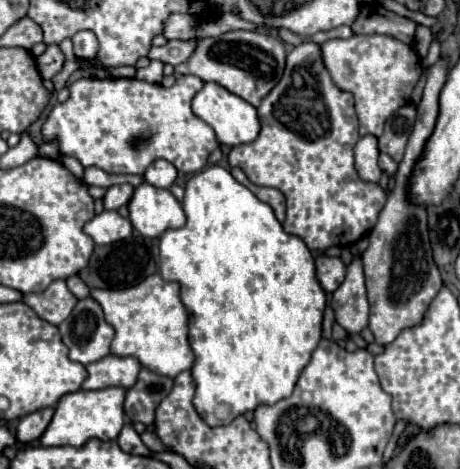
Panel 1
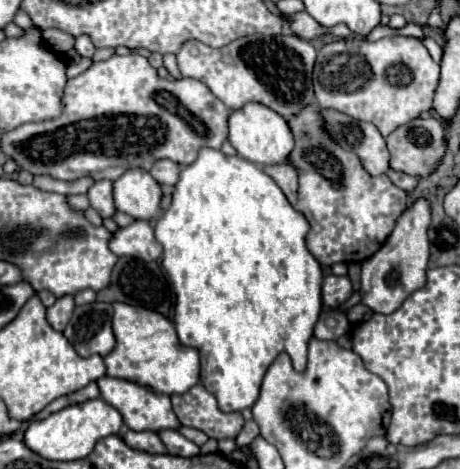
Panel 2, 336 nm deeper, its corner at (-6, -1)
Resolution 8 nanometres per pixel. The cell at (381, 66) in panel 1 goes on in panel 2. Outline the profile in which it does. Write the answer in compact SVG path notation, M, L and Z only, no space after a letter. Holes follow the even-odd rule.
M388 36L378 42L370 42L364 38L350 38L326 44L316 58L314 66L314 92L320 108L334 108L344 112L356 120L372 122L382 136L392 134L398 126L412 122L420 116L420 112L432 108L434 90L438 88L440 64L432 60L426 46L418 38L406 36Z

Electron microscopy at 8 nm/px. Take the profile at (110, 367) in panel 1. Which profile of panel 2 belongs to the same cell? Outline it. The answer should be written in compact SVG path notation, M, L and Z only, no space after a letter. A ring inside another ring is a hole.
M110 376L100 378L98 386L100 386L102 400L108 402L110 406L114 406L122 414L124 424L130 430L154 430L154 432L160 432L160 430L178 430L180 428L180 422L178 422L178 418L176 418L176 414L172 410L172 404L170 404L170 396L156 394L156 392L136 384L136 382L110 378Z

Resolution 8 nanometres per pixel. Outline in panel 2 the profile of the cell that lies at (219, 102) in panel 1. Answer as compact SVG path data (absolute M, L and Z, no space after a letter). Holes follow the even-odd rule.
M250 102L240 110L234 110L230 114L230 134L228 140L230 144L238 150L238 156L258 164L258 166L266 166L266 164L284 164L288 162L288 156L294 148L294 136L292 130L288 126L288 122L274 110L270 110L264 104L258 102Z

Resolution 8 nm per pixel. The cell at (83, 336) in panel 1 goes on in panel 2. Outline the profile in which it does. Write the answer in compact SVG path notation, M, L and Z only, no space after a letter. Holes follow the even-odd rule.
M94 302L76 306L74 316L64 330L64 336L70 340L70 344L82 358L88 358L92 354L106 356L116 344L110 318L112 304Z

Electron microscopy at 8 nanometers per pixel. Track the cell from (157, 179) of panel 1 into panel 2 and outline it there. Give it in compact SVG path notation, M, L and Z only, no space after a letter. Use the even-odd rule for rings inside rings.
M158 160L158 162L154 162L150 174L154 176L154 180L156 180L158 184L174 186L174 182L178 182L178 170L180 170L180 166L178 166L176 162Z

